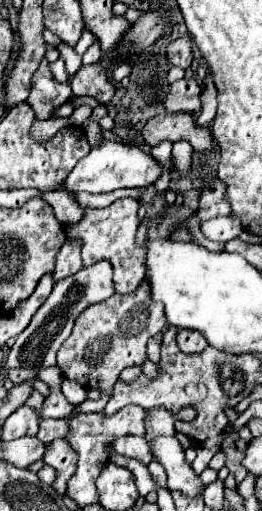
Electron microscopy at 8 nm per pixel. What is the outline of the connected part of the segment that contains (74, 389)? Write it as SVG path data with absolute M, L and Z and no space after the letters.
M64 381L62 383L62 393L66 395L66 399L72 403L72 405L80 405L82 401L86 401L86 391L78 385L78 383L72 383L72 381Z

